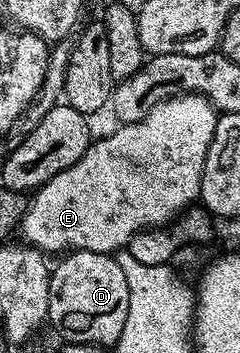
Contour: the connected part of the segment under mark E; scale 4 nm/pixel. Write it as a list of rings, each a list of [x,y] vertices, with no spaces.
[[[175,93],[160,105],[153,106],[148,112],[148,116],[141,118],[139,122],[128,122],[119,125],[117,127],[119,130],[115,134],[110,134],[107,138],[100,139],[99,142],[98,139],[91,141],[89,148],[84,152],[84,156],[80,156],[80,160],[76,160],[76,164],[64,168],[64,172],[52,176],[52,180],[48,180],[43,186],[39,186],[37,190],[33,191],[26,207],[26,215],[20,223],[20,233],[22,232],[23,236],[26,237],[23,239],[29,245],[43,252],[51,252],[50,250],[62,250],[61,252],[91,250],[101,254],[114,254],[126,248],[129,241],[132,240],[132,236],[136,236],[140,231],[149,230],[151,227],[165,227],[171,220],[178,218],[202,193],[204,164],[208,156],[208,148],[212,144],[212,136],[216,132],[219,117],[219,111],[215,110],[214,105],[210,103],[210,99],[205,94]]]

